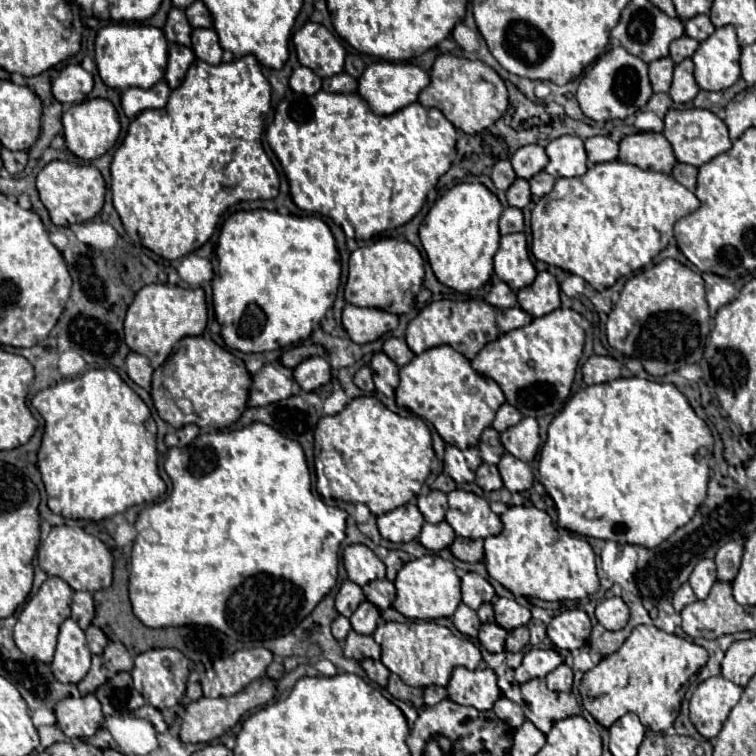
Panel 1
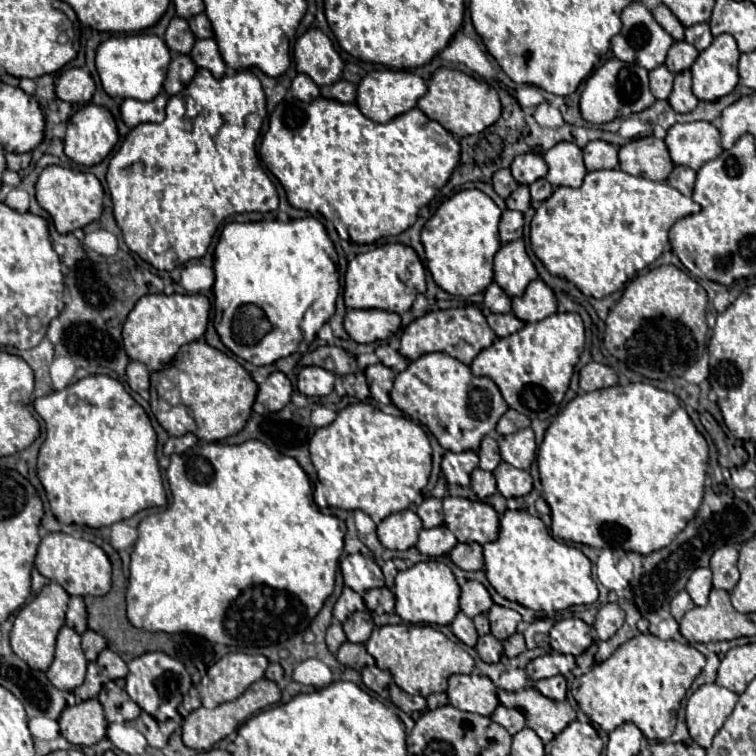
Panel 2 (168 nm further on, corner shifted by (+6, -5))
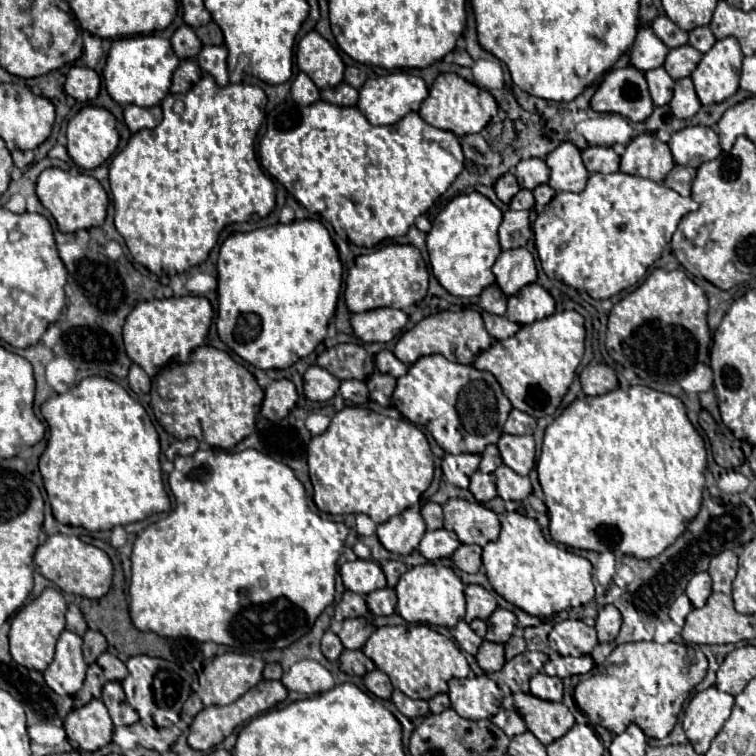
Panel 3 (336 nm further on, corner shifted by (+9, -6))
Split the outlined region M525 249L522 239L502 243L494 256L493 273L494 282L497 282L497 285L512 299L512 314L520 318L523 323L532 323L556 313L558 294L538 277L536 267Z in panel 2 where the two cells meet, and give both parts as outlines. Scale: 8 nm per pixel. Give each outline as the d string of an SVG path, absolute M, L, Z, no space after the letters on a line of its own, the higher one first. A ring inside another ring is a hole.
M517 239L502 243L494 256L494 282L497 282L511 299L524 294L527 285L538 278L536 267L525 249L524 240Z
M541 278L527 285L524 294L512 298L512 314L523 323L539 322L558 310L558 294Z

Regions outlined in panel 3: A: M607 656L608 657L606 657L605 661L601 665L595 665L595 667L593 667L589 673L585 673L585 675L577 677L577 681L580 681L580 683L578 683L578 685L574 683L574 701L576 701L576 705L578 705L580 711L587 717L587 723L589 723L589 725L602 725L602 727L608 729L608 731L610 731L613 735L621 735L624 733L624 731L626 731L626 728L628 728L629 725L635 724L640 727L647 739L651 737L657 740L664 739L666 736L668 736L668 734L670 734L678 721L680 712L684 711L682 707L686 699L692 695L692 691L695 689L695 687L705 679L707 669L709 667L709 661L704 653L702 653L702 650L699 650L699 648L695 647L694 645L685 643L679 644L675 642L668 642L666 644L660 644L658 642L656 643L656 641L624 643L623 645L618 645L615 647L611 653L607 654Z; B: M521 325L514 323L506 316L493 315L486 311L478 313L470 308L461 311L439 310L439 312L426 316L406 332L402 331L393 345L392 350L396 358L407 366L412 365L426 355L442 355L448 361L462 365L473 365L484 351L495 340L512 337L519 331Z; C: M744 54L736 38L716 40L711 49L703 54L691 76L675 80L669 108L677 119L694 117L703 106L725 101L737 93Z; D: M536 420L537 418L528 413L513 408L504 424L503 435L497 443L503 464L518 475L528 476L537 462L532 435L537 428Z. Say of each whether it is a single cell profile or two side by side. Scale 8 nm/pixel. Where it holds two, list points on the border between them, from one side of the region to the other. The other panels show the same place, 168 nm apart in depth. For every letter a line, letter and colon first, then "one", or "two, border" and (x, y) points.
A: one
B: two, border (481, 314), (487, 332), (495, 339)
C: two, border (691, 76), (694, 90), (702, 106)
D: two, border (503, 432), (505, 431), (509, 434), (531, 434)

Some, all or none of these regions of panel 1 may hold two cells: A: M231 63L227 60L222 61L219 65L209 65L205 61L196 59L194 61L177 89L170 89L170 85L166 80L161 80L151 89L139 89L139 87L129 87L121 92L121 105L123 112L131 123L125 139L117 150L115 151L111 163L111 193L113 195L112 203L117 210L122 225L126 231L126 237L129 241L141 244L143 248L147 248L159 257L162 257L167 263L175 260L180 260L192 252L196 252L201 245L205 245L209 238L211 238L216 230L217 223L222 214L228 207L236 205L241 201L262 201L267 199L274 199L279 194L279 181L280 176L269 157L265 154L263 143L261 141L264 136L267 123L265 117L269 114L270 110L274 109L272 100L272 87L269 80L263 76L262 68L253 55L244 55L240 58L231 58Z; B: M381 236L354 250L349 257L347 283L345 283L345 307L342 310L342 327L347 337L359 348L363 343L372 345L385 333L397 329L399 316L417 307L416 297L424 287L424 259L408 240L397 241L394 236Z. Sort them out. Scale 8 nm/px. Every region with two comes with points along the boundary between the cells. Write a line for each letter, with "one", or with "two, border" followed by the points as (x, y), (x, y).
A: two, border (172, 90), (162, 109), (146, 108), (131, 120)
B: two, border (347, 304), (383, 308), (398, 316)

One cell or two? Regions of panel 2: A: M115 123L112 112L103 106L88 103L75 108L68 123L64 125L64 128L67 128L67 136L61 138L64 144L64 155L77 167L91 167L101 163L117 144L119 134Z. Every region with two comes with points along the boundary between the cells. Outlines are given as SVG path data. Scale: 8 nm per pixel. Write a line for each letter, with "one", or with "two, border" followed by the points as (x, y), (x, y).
A: one

